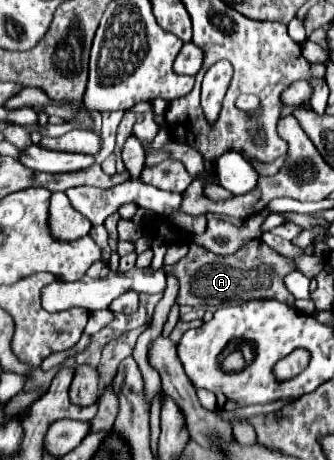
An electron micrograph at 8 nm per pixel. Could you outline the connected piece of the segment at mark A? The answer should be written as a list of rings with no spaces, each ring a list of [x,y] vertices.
[[[259,239],[247,241],[233,255],[215,255],[201,245],[191,243],[189,253],[175,265],[167,267],[167,273],[175,273],[179,279],[179,295],[177,303],[181,305],[223,305],[233,301],[249,301],[249,299],[275,299],[289,307],[293,307],[295,297],[283,287],[283,277],[291,273],[293,261],[281,257],[277,251],[267,247]]]

